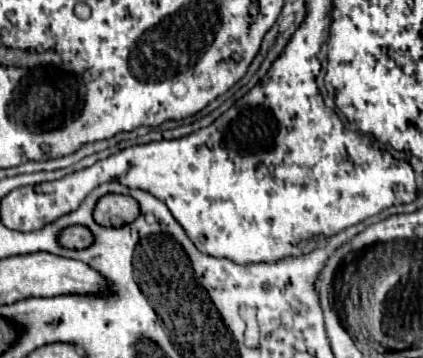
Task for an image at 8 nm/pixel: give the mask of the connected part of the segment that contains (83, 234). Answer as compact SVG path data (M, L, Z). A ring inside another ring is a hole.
M70 226L64 232L60 232L58 240L64 248L80 250L80 248L88 248L94 242L94 236L86 226Z

